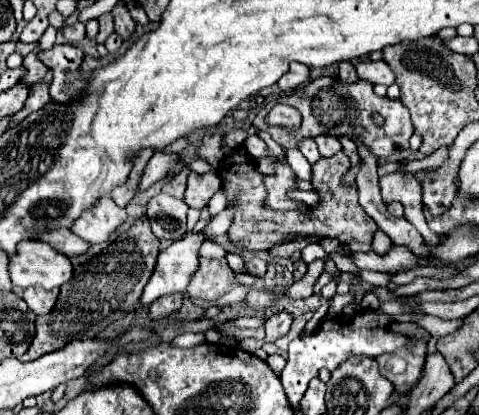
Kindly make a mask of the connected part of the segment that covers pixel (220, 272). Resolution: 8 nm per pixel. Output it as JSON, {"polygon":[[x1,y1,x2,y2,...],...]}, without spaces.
{"polygon":[[200,258,200,268,194,272,188,284,188,296,214,302,238,286,236,276,238,274,228,266,224,258,222,260]]}

